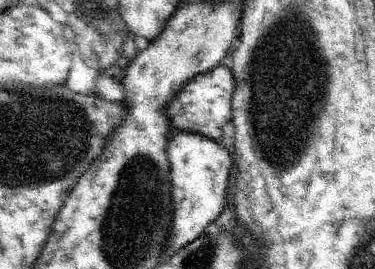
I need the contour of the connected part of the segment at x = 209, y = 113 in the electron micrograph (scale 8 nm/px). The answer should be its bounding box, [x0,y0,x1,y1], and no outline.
[164,63,236,140]

